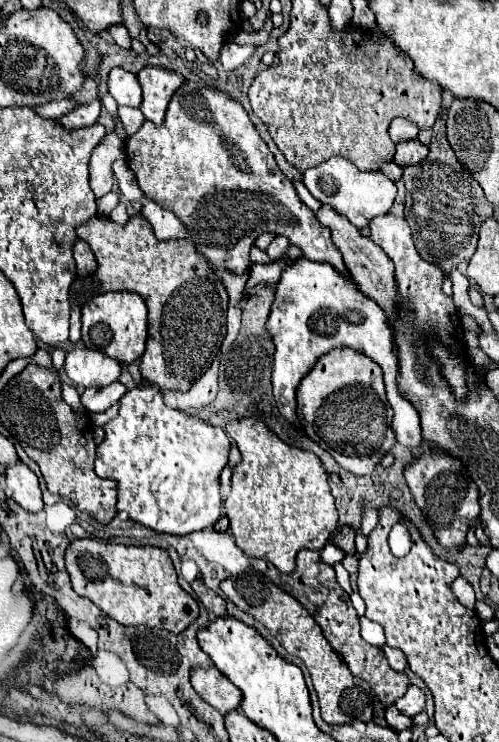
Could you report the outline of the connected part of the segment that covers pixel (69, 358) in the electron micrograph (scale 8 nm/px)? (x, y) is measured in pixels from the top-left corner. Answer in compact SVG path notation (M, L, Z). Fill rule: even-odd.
M74 348L66 354L64 372L76 386L100 388L118 380L122 366L100 350Z

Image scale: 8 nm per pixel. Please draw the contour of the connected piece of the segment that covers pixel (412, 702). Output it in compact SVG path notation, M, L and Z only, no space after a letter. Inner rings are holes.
M410 686L410 688L406 690L406 694L396 700L396 708L398 708L404 716L414 718L416 714L424 712L424 692L422 692L418 686Z

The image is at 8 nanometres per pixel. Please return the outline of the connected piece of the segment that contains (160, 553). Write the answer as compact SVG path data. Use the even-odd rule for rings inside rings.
M92 538L74 540L66 550L66 570L76 594L92 600L124 626L150 626L180 634L200 614L196 600L180 588L174 564L162 548L116 546Z

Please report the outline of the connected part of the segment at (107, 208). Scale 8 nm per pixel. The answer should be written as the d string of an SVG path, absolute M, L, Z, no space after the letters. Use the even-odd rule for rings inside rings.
M110 192L110 194L102 196L102 198L98 198L96 204L98 204L98 214L108 216L118 206L118 194L116 192Z

